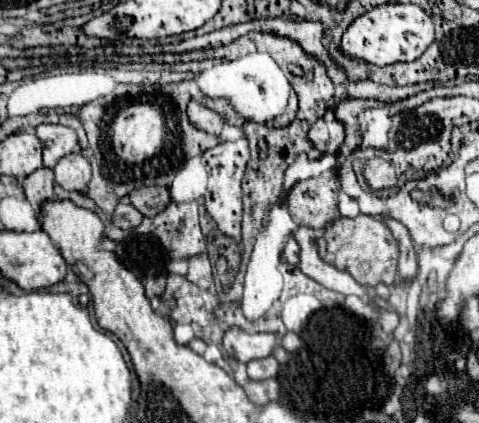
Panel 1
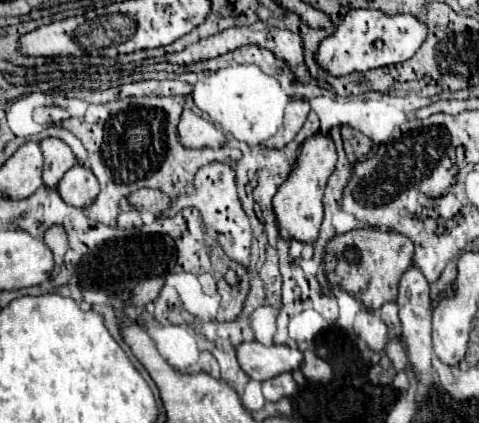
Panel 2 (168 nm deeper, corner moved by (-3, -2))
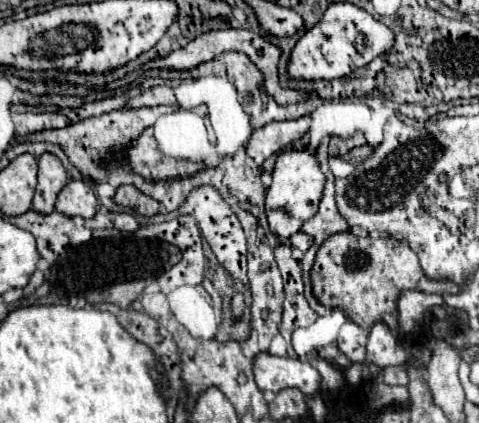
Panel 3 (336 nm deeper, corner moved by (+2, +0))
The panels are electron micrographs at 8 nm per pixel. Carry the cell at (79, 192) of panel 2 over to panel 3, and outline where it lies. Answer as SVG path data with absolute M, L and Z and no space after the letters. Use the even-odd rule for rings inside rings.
M70 181L56 201L56 211L66 217L84 217L90 219L98 211L98 199L94 191L84 181Z

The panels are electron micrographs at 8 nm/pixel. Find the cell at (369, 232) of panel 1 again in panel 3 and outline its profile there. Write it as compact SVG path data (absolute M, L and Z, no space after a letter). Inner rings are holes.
M336 233L328 241L324 241L324 245L316 253L310 277L312 293L320 305L328 309L342 309L344 315L362 329L370 329L374 323L386 323L394 333L398 333L396 305L402 291L414 289L444 295L456 295L462 291L462 287L454 281L428 279L418 263L416 253L406 241L398 241L392 237L356 237L352 233Z

